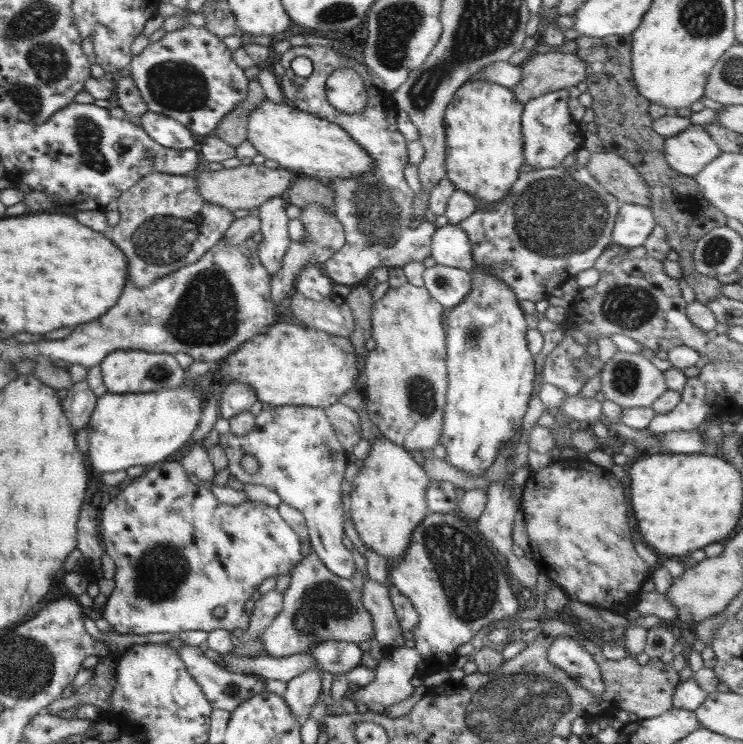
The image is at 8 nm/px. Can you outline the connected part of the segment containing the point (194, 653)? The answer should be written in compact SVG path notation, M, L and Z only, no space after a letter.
M192 645L178 646L176 651L178 651L180 659L184 661L188 673L200 685L213 709L221 709L231 714L236 708L239 708L238 704L242 704L242 701L248 700L248 697L254 694L262 693L266 688L266 678L256 678L256 676L228 671L224 667L220 667L217 662L206 657L199 647Z

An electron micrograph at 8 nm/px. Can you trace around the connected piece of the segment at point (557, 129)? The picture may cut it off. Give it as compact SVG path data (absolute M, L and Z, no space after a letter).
M567 88L548 92L539 99L530 100L523 106L521 116L522 136L524 139L524 163L532 168L554 168L560 166L566 156L572 157L585 142L584 130L570 114L567 102L570 99Z

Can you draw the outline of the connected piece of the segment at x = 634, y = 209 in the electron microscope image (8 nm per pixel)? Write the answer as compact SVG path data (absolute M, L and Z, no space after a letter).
M641 204L620 205L612 230L612 242L626 248L643 246L656 226L652 211Z

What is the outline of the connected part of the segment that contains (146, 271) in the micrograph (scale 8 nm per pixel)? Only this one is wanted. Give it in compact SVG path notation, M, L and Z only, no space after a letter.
M152 171L134 183L134 186L126 192L123 192L117 202L120 220L112 230L108 231L105 238L116 243L126 255L128 274L136 288L146 288L154 280L168 276L170 272L176 272L178 268L200 260L205 252L208 252L223 239L226 230L230 228L235 218L230 210L216 204L210 204L198 194L198 184L192 174L169 175L165 172Z

